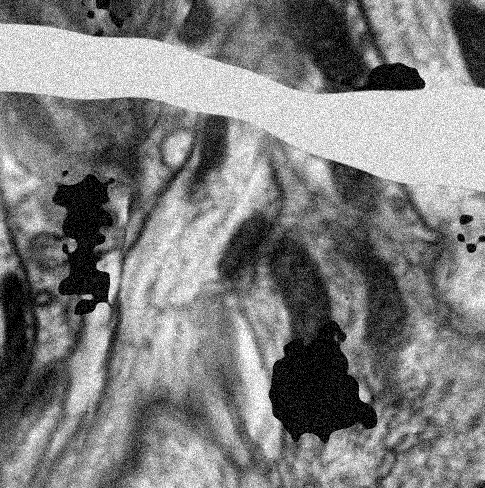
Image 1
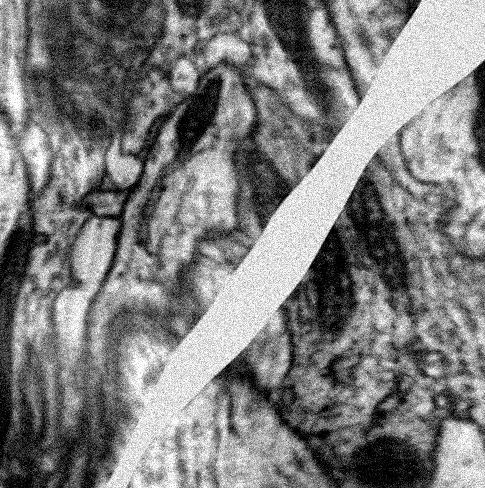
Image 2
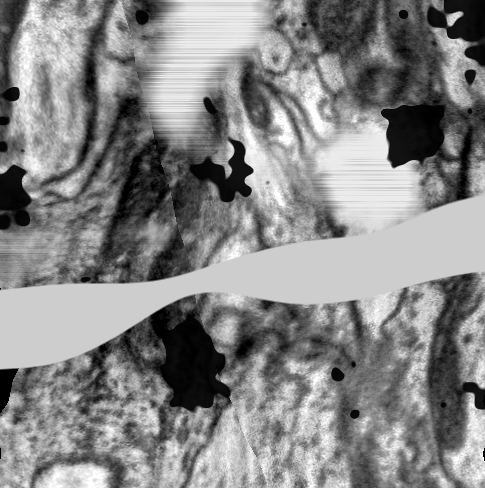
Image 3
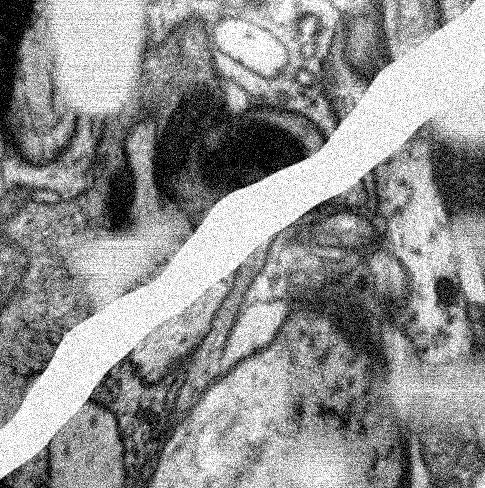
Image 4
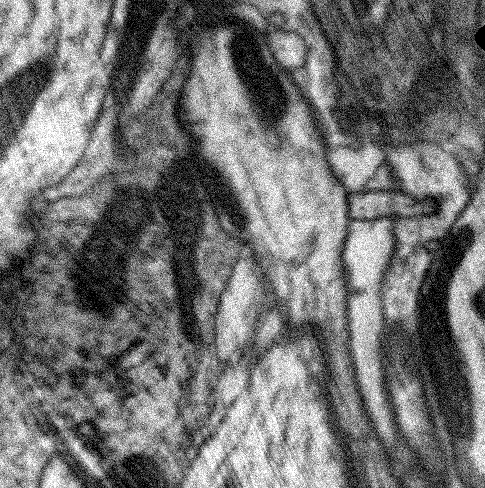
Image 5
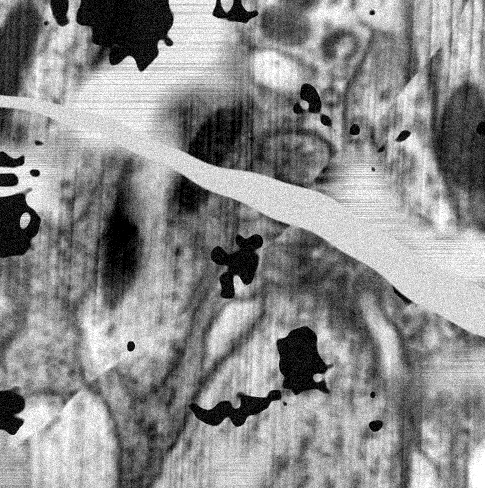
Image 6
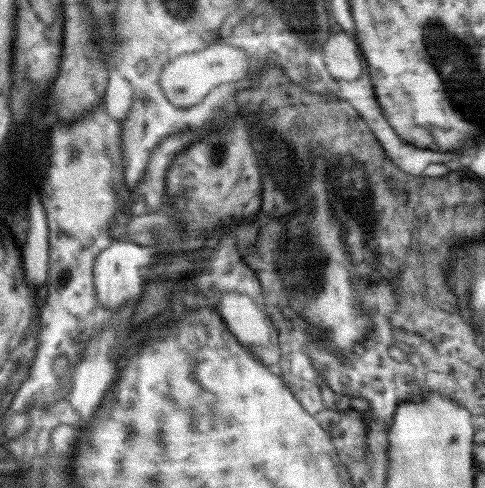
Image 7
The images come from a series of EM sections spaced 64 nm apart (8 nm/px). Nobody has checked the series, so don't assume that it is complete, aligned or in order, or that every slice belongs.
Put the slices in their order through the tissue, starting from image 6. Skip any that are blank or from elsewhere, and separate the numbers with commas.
6, 4, 7, 3, 2, 5, 1

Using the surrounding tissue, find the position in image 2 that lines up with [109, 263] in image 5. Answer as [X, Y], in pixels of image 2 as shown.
[389, 262]

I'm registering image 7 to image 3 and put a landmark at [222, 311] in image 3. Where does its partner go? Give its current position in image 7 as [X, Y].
[246, 303]

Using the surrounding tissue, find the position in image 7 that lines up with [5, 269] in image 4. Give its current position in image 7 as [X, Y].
[458, 268]

